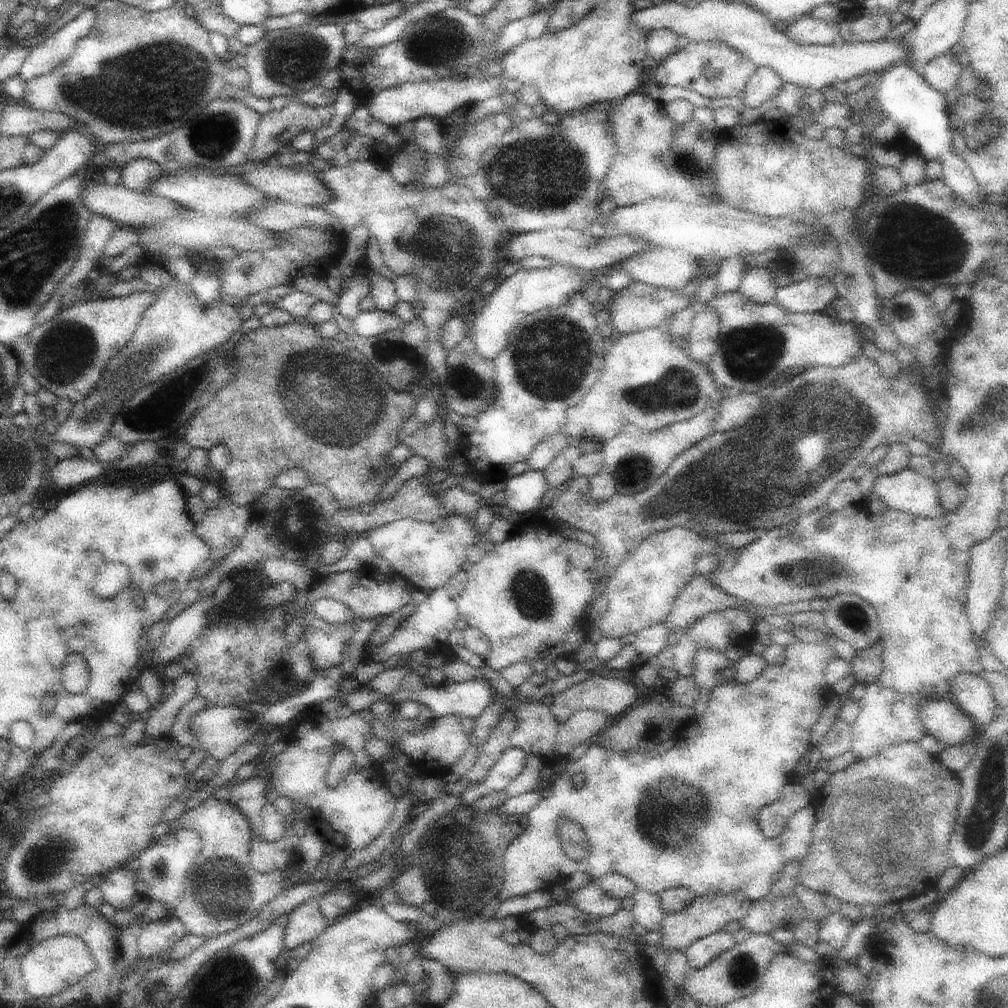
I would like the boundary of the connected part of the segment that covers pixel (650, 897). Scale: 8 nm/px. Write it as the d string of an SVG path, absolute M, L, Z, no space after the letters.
M637 888L635 894L631 896L633 900L633 918L635 918L635 926L637 930L643 932L653 932L653 930L661 930L661 924L667 916L667 912L661 906L661 898L659 894L651 894L643 888Z

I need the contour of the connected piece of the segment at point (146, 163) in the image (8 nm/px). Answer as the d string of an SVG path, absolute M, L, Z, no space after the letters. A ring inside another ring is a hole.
M133 160L127 166L123 166L119 172L121 172L123 186L143 196L147 196L153 182L157 182L163 176L161 168L151 160Z

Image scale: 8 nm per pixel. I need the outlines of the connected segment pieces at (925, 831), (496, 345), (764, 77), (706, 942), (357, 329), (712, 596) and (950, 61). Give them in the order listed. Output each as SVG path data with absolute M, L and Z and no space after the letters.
M899 742L899 744L891 744L889 748L881 750L879 756L875 758L867 758L867 760L857 760L855 764L851 764L847 770L835 772L829 776L829 780L817 790L817 794L809 800L811 806L815 808L815 828L813 828L813 842L809 852L801 858L801 880L803 886L817 890L821 894L831 894L841 902L847 904L857 904L857 906L867 906L873 904L875 908L883 908L885 904L893 902L893 904L901 904L905 900L913 900L915 896L923 896L927 892L933 892L937 888L937 876L931 876L929 868L927 868L927 858L929 856L939 856L941 864L945 866L945 860L949 860L949 866L953 866L953 860L949 856L949 840L951 834L955 832L957 826L957 814L959 814L959 796L961 796L961 788L959 788L959 778L947 768L943 766L937 758L929 756L927 752L923 752L923 748L915 742Z
M553 264L551 268L539 268L539 270L519 268L509 278L499 280L497 288L487 298L483 312L465 314L467 324L473 324L473 348L477 348L479 356L495 360L503 352L503 348L509 342L511 332L523 318L541 310L557 310L577 294L585 296L585 288L589 288L591 282L595 282L593 272L579 270L575 266Z
M769 66L769 68L757 68L755 74L747 80L743 92L741 92L741 102L747 108L759 108L765 102L771 102L777 98L779 90L785 86L785 80Z
M717 932L717 934L711 934L707 938L701 938L697 942L693 942L687 950L685 950L685 956L687 956L687 964L691 970L701 970L705 968L707 964L711 964L715 958L719 958L721 954L725 952L731 952L731 948L735 946L735 940L733 940L733 934L727 934L727 932Z
M381 310L359 312L359 316L353 320L353 332L361 338L375 338L389 330L399 330L403 326L405 322L401 322L395 314L387 314Z
M715 570L713 572L709 572L709 574L697 574L697 576L693 576L693 580L681 590L681 594L679 594L679 598L675 600L675 604L673 604L673 610L669 612L669 616L667 616L667 620L665 620L665 624L667 624L667 628L673 632L673 630L683 630L683 632L687 632L687 630L691 630L695 624L699 624L705 616L709 616L709 614L715 614L715 612L725 612L725 610L743 610L743 608L751 608L751 604L747 604L745 600L739 600L739 598L735 598L735 596L729 596L729 594L725 594L725 592L721 592L715 584L713 584L713 580L711 580L711 576L715 574Z
M949 52L933 58L929 64L925 64L925 68L921 68L921 74L927 80L927 84L937 92L941 92L943 96L957 86L961 72L963 68L959 64L959 58Z

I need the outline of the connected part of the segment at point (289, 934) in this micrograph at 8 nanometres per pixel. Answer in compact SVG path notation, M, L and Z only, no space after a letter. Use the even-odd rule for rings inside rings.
M317 900L297 906L289 914L289 924L287 924L287 932L285 932L285 950L291 950L305 942L317 940L327 926L329 926L329 922L321 914Z

